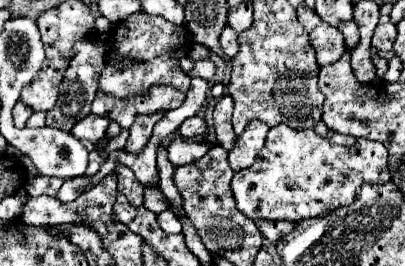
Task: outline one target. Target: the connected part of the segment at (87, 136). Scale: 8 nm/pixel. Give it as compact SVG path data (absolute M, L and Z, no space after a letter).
M86 116L84 120L78 120L74 124L74 128L70 130L70 134L78 140L90 140L90 142L98 142L106 136L106 128L108 128L108 118L100 118L100 116Z

